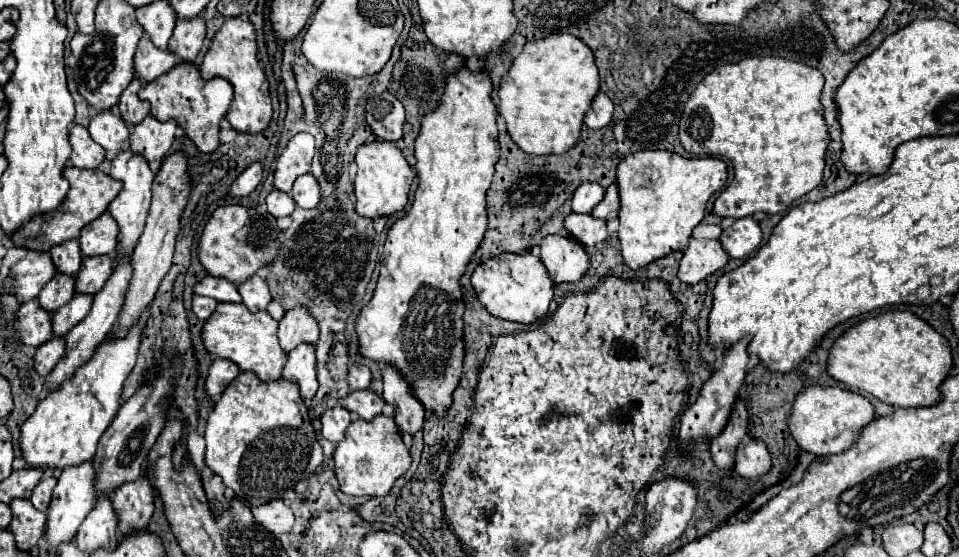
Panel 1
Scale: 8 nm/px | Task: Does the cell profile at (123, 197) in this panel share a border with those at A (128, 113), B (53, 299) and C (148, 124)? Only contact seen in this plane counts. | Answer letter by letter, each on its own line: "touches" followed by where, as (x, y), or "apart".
A: apart
B: apart
C: touches (139, 153)

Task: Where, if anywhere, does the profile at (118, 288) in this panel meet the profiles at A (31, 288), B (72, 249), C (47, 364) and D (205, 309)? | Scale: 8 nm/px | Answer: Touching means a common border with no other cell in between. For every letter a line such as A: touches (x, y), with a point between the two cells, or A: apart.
A: apart
B: apart
C: touches (59, 359)
D: apart

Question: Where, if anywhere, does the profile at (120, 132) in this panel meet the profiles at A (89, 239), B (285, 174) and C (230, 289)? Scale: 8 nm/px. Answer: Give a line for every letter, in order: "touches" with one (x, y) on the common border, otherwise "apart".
A: apart
B: apart
C: apart

